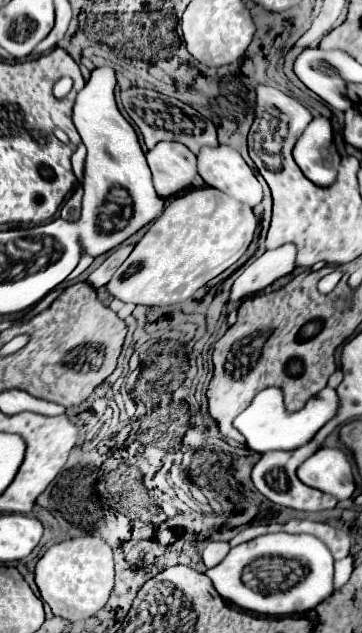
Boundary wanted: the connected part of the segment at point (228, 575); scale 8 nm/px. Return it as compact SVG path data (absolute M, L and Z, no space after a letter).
M264 534L228 552L214 568L206 570L216 592L242 610L284 616L316 608L332 594L334 558L322 540L312 534Z

